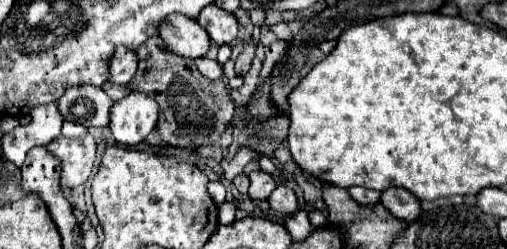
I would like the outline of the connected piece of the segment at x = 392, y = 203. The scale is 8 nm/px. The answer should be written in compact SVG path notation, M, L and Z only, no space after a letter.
M389 187L389 191L381 191L381 203L397 219L401 219L405 223L411 223L421 213L417 197L409 195L409 191L401 191L399 187Z

